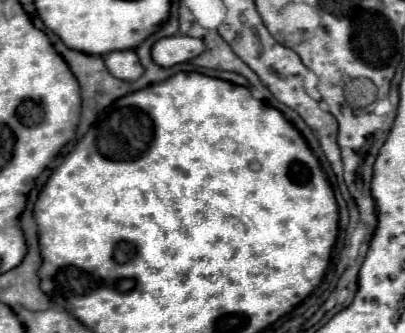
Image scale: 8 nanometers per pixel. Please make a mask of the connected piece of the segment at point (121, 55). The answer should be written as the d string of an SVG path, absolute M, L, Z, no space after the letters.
M122 50L122 52L110 52L104 56L104 64L110 70L110 74L118 80L124 82L132 82L138 80L144 72L144 68L140 66L140 60L136 56L134 50Z

